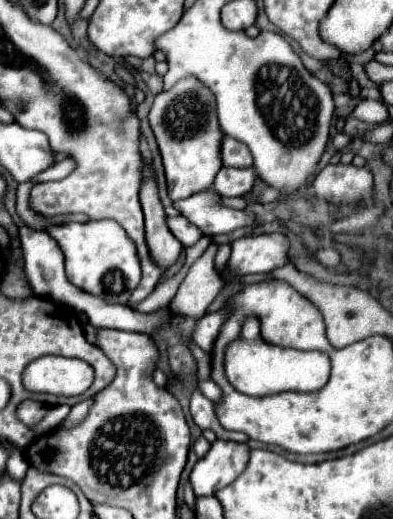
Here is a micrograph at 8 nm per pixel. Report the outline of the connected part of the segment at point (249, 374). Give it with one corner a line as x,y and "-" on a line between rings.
255,318
245,320
240,337
230,343
225,352
225,373
229,382
239,392
251,396
267,396
283,390
319,390
329,378
329,370
329,358
323,352
299,352
264,342
260,336
260,322

